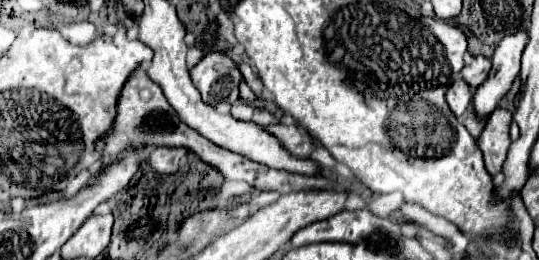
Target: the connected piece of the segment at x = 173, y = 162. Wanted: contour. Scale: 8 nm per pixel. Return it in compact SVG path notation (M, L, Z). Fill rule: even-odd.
M156 146L150 152L148 162L160 174L174 174L178 170L180 160L188 154L188 148L170 148L170 146Z

